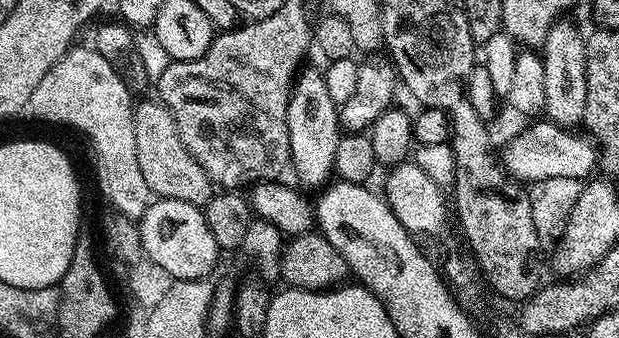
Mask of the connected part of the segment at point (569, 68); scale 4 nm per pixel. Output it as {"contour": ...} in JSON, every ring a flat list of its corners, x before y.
{"contour":[[560,17,549,29,541,48,545,65,545,105,543,111,546,118,558,127,575,129,585,117,585,97,587,82,585,81,585,49,587,40,584,32,579,32,567,17]]}

